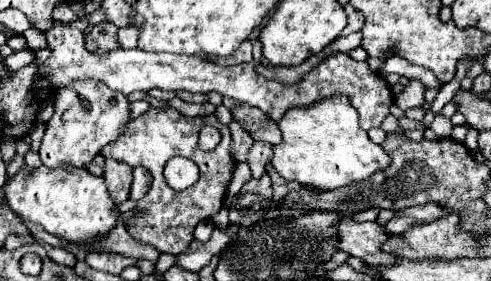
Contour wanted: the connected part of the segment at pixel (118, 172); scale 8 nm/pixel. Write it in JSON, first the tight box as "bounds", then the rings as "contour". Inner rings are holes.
{"bounds":[105,160,131,204],"contour":[[[107,160],[105,162],[105,182],[107,182],[107,188],[109,188],[109,196],[121,204],[129,198],[129,186],[131,186],[131,166],[125,166],[123,162],[117,162],[117,160]]]}

